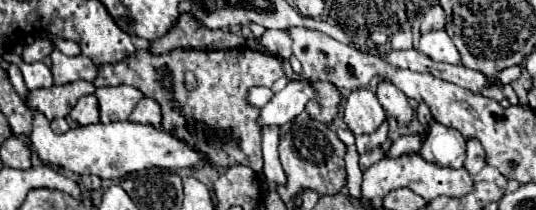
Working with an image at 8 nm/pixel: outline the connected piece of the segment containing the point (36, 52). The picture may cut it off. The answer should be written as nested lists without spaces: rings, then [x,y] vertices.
[[[37,38],[33,44],[29,44],[29,46],[23,50],[21,58],[23,58],[23,62],[33,64],[33,62],[39,62],[39,60],[43,60],[45,56],[49,56],[51,50],[53,50],[53,42],[47,42],[47,40]]]

